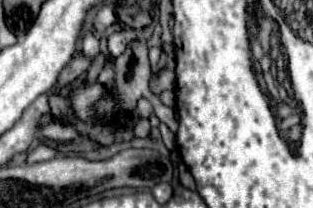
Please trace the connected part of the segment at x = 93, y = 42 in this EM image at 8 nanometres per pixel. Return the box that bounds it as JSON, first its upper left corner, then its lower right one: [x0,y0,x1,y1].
[82,33,100,59]

